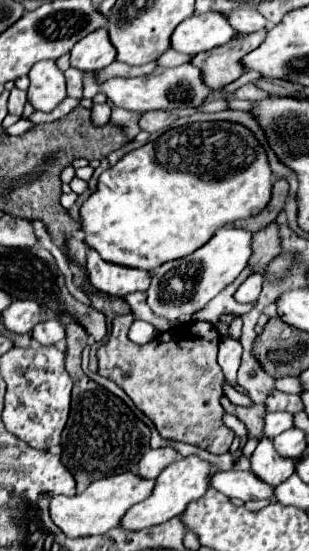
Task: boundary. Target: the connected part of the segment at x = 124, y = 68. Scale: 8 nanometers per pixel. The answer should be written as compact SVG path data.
M114 61L106 69L96 71L94 79L96 79L96 83L104 83L106 79L112 79L112 77L140 77L140 75L150 73L154 67L156 67L156 63L148 63L142 67L130 67L130 65L124 65L120 61Z

